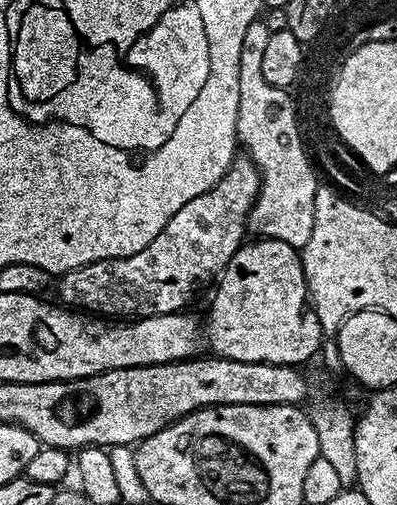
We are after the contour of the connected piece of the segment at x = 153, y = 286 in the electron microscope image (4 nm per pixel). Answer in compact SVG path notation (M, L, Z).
M248 156L235 157L234 163L224 172L222 179L212 188L208 188L208 192L188 200L188 204L184 204L184 208L180 208L180 212L176 212L176 216L168 220L168 224L164 224L160 236L156 236L156 240L152 240L148 248L140 248L140 252L132 256L96 260L61 275L56 282L56 290L58 286L58 294L63 298L61 301L66 304L78 301L83 306L79 306L83 311L106 320L151 318L185 311L189 307L186 305L193 300L194 293L210 277L213 279L221 275L228 260L232 260L234 253L243 246L248 234L246 217L258 198L261 183L258 165Z

